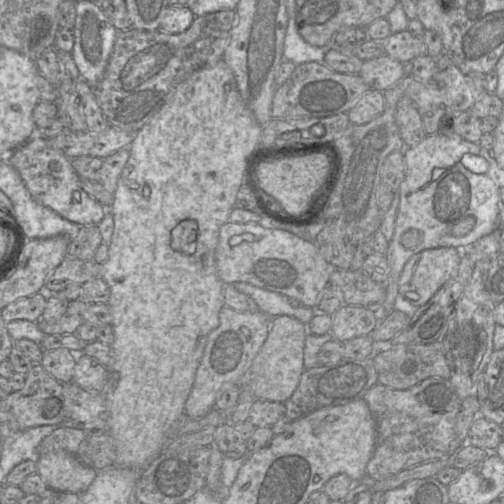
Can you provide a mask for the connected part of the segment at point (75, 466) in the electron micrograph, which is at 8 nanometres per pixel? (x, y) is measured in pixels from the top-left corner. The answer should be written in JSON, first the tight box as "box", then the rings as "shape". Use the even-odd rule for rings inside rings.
{"box":[35,451,98,492],"shape":[[[67,451],[37,456],[35,463],[37,473],[47,486],[61,492],[84,492],[98,473]]]}

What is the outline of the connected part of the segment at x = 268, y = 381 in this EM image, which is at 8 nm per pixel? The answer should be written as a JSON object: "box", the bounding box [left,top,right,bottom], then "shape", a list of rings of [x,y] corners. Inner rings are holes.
{"box":[244,317,307,403],"shape":[[[294,317],[271,319],[267,339],[244,379],[244,386],[256,400],[285,403],[292,396],[304,371],[303,351],[307,333],[307,325]]]}

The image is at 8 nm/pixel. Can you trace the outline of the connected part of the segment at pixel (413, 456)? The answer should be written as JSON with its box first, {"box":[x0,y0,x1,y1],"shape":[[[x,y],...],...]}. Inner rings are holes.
{"box":[363,377,462,480],"shape":[[[430,377],[407,390],[377,383],[364,394],[363,399],[377,424],[375,450],[366,466],[366,478],[384,480],[424,462],[447,457],[462,406],[449,379]]]}

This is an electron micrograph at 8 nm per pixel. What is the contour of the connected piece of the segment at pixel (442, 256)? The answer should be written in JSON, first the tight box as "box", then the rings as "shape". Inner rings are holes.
{"box":[398,247,463,308],"shape":[[[453,247],[423,250],[404,265],[398,293],[419,308],[424,306],[457,271],[463,251]]]}

